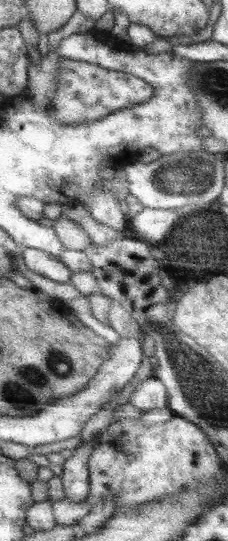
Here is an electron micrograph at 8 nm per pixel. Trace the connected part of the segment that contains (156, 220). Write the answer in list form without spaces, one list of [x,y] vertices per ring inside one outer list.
[[[145,208],[138,216],[129,218],[129,226],[137,238],[157,246],[165,240],[170,229],[180,224],[183,218],[183,215],[173,210]]]

